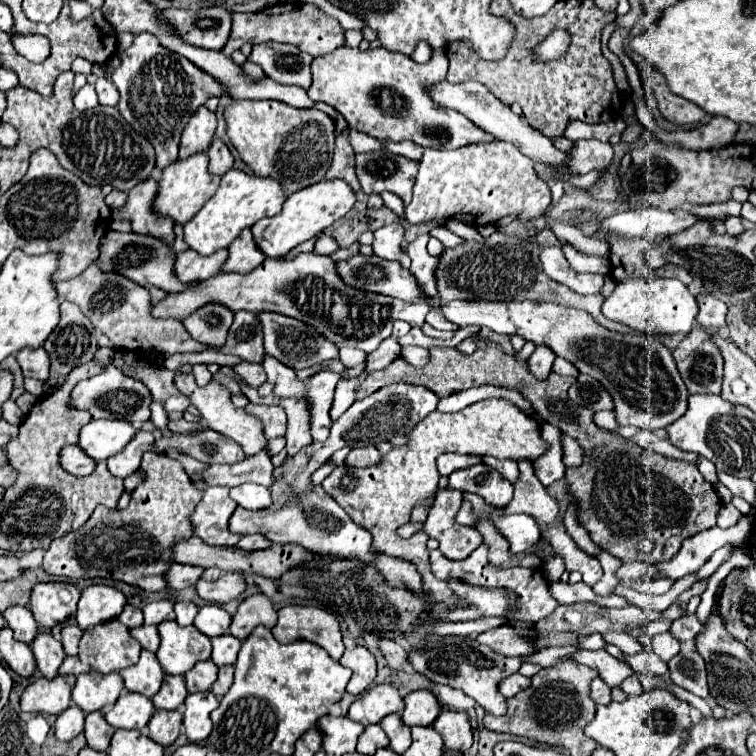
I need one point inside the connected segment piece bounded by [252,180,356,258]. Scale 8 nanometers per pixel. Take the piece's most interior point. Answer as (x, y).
(304, 214)

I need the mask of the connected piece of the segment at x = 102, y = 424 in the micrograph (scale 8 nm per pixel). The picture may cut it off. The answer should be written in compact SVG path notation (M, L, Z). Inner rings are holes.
M90 420L80 430L78 446L86 452L94 462L106 460L108 456L120 452L136 430L126 420Z

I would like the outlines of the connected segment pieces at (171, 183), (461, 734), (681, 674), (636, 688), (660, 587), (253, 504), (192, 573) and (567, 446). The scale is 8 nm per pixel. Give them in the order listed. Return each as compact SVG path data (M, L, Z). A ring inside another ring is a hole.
M204 152L190 156L188 160L176 160L174 164L162 170L162 176L158 180L158 192L152 202L152 210L160 218L164 216L172 218L174 224L186 224L202 208L202 204L214 196L218 184L220 184L220 176L212 176L208 172L208 156Z
M442 710L432 728L442 734L448 750L466 752L472 746L472 726L466 712Z
M684 650L678 656L674 656L670 662L670 680L688 692L708 698L708 684L706 684L706 668L704 660L700 660L700 654L692 650Z
M636 676L626 678L618 688L620 688L626 696L638 696L638 694L642 694L642 684L640 684L640 680L638 680Z
M668 578L659 580L647 580L645 582L638 582L639 591L649 593L652 595L661 595L668 592L675 581Z
M240 484L236 488L230 490L230 498L246 508L246 510L260 510L260 508L268 508L268 504L272 504L272 498L270 498L270 490L266 486L260 486L260 484Z
M172 564L170 572L166 572L166 584L172 590L182 590L194 586L196 580L202 576L202 568L192 568L184 564Z
M570 436L562 438L562 448L564 448L564 464L566 466L580 466L582 464L584 450Z

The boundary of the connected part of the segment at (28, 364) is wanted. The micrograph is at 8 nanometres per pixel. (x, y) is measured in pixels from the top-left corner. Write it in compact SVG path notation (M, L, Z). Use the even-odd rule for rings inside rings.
M24 348L24 352L16 354L16 360L22 368L22 374L26 378L36 378L40 382L46 382L50 376L50 360L44 348L36 348L36 350L28 350Z

